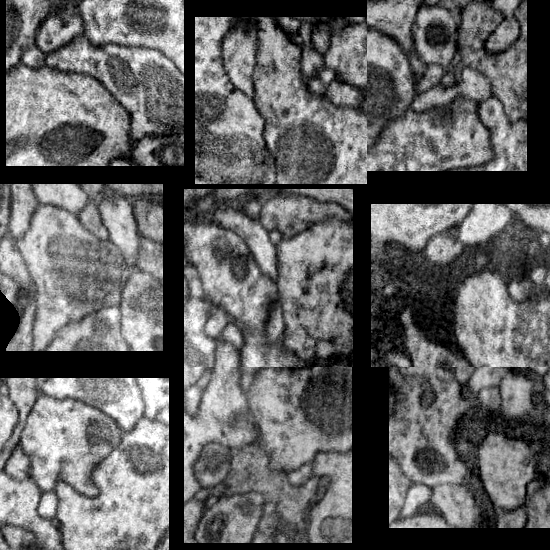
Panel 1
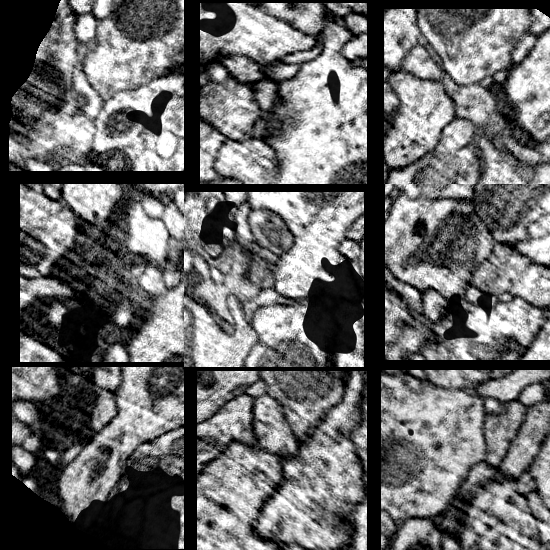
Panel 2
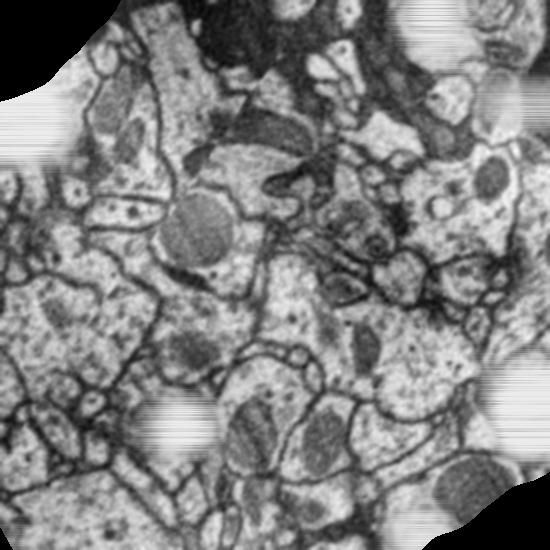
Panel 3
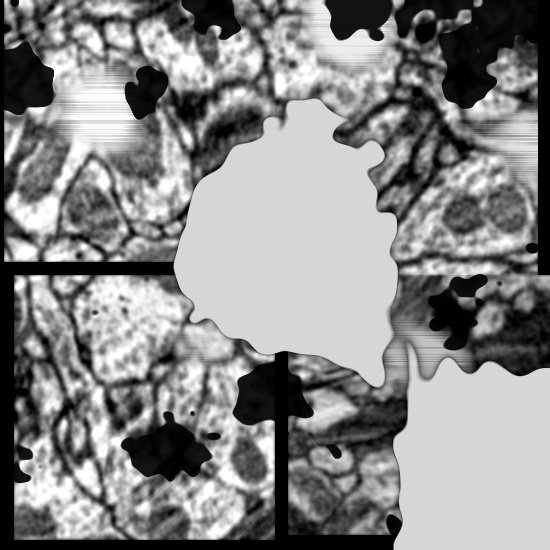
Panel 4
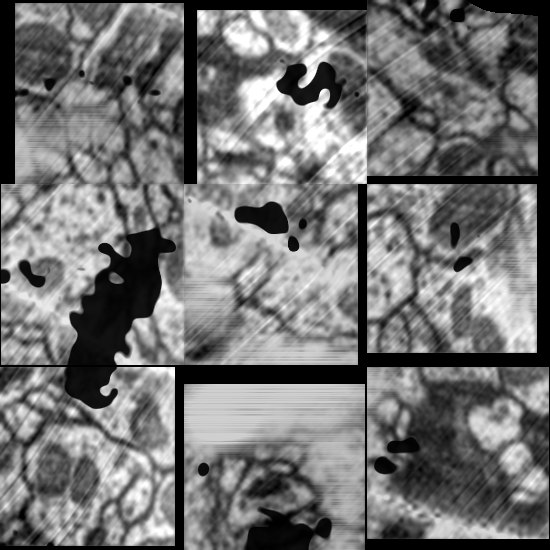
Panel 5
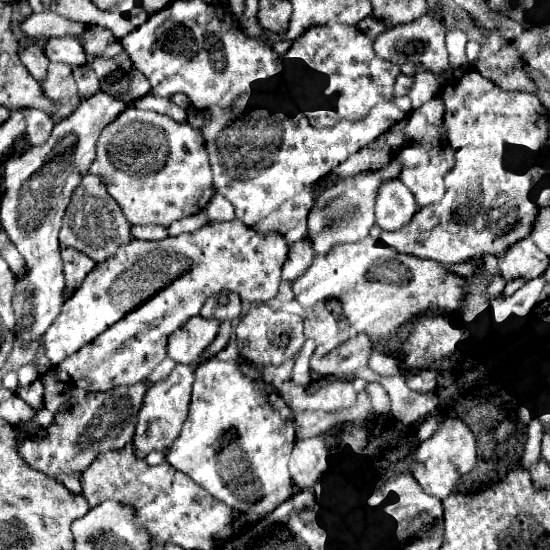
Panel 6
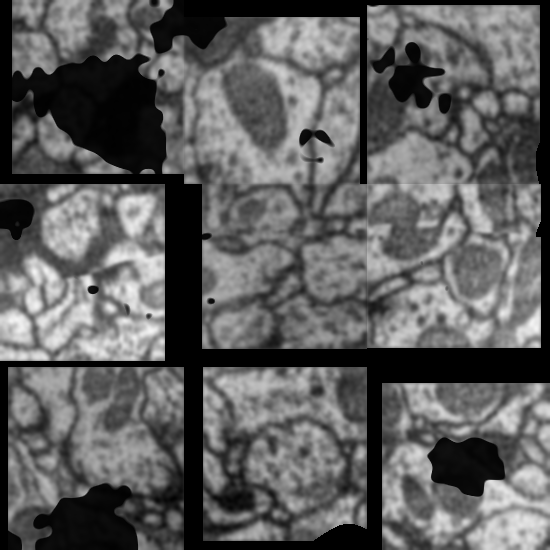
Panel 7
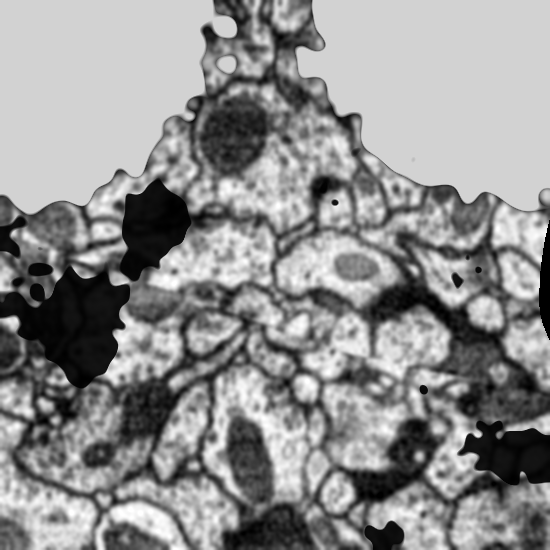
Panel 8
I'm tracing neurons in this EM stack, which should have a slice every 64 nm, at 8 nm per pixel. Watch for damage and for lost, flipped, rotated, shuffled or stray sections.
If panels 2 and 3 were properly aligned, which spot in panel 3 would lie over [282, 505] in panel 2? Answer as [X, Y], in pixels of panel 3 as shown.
[48, 194]

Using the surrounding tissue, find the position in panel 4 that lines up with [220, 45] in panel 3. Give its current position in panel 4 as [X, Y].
[529, 325]

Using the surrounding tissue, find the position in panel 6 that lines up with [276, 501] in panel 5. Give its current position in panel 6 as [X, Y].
[410, 32]

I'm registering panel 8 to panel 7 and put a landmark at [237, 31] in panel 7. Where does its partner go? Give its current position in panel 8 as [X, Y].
[259, 538]

